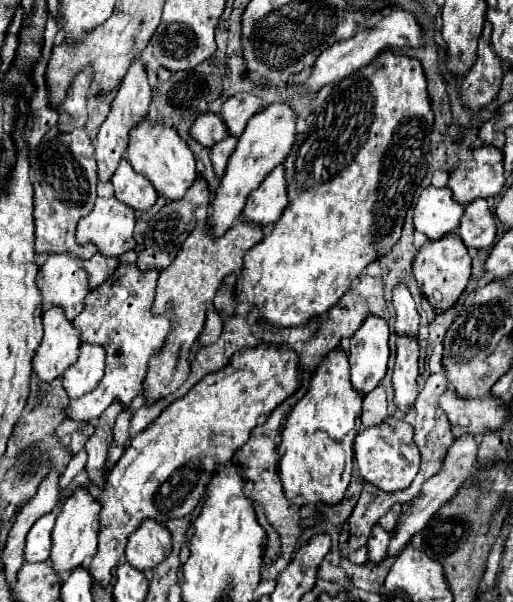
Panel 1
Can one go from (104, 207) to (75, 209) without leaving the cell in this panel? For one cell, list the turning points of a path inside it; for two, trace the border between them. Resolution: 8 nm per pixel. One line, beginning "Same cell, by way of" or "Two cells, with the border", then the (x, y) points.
Two cells, with the border (98, 197), (95, 200), (91, 213), (87, 214), (77, 224), (76, 229), (77, 242), (79, 244), (94, 243), (98, 248), (98, 253)

